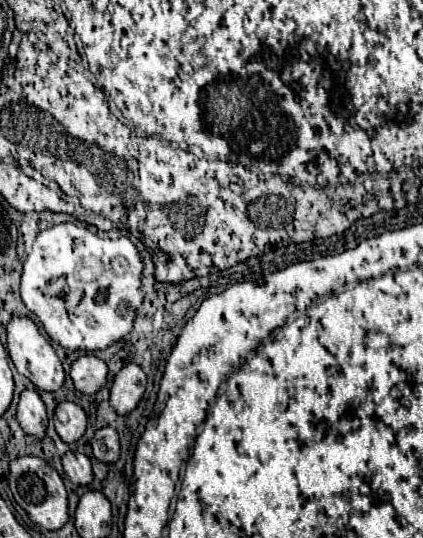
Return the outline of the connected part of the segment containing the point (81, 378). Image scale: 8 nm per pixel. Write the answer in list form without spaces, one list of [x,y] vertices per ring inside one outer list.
[[[85,354],[71,364],[69,374],[79,392],[95,394],[107,382],[107,364],[93,354]]]

